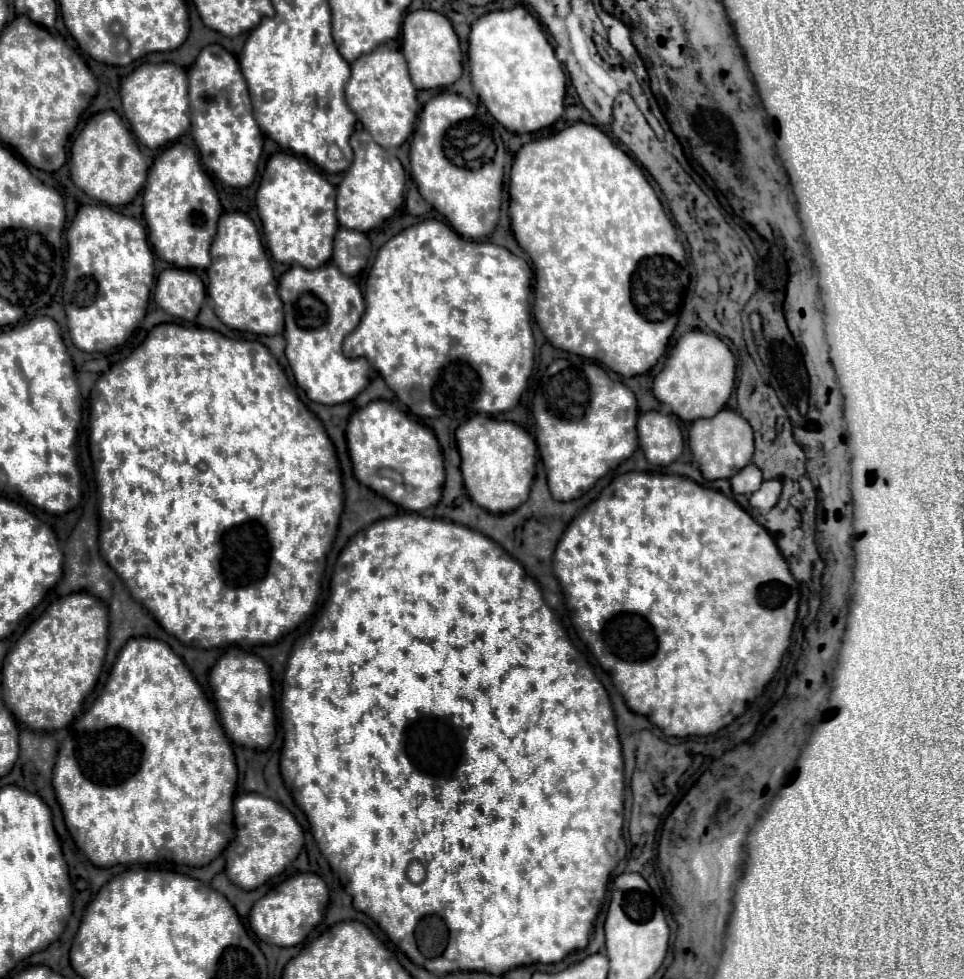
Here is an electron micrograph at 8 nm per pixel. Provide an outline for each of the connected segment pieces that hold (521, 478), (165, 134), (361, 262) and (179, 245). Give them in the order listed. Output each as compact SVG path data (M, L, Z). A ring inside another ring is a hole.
M476 414L456 430L458 452L462 458L460 470L464 478L464 488L468 496L488 512L502 514L512 512L520 504L524 504L530 496L530 484L536 474L536 444L528 436L528 432L508 420L496 420L486 414ZM528 440L530 440L530 454L528 454Z
M172 62L138 66L122 80L120 98L132 132L148 148L160 148L168 142L174 142L174 138L180 138L190 128L188 76L182 66Z
M340 228L334 236L332 264L338 266L346 276L356 276L368 262L370 242L366 234L356 230Z
M174 144L154 160L142 192L142 206L148 240L162 260L178 268L210 266L210 244L216 234L222 206L210 176L200 166L192 148Z

